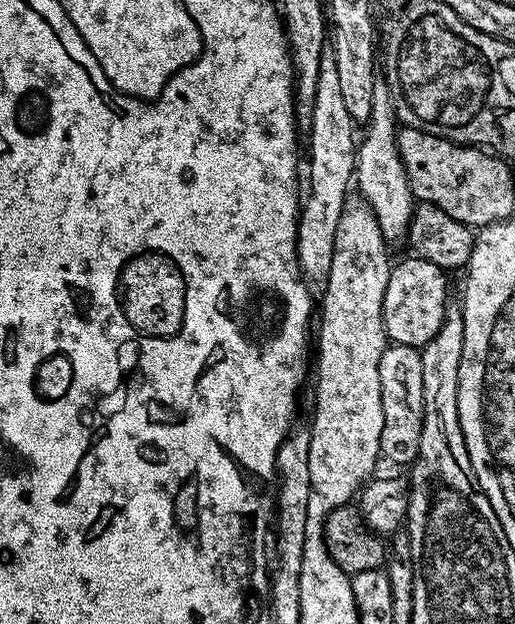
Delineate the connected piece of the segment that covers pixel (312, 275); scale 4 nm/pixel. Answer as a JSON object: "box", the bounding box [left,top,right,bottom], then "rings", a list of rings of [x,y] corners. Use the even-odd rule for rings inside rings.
{"box":[296,46,358,284],"rings":[[[326,46],[321,54],[316,100],[313,108],[312,131],[308,134],[308,198],[303,199],[296,226],[296,259],[300,273],[309,284],[327,283],[330,264],[334,260],[334,236],[342,208],[350,197],[356,172],[358,132],[352,114],[343,101],[334,52]],[[349,186],[349,190],[348,190]]]}

